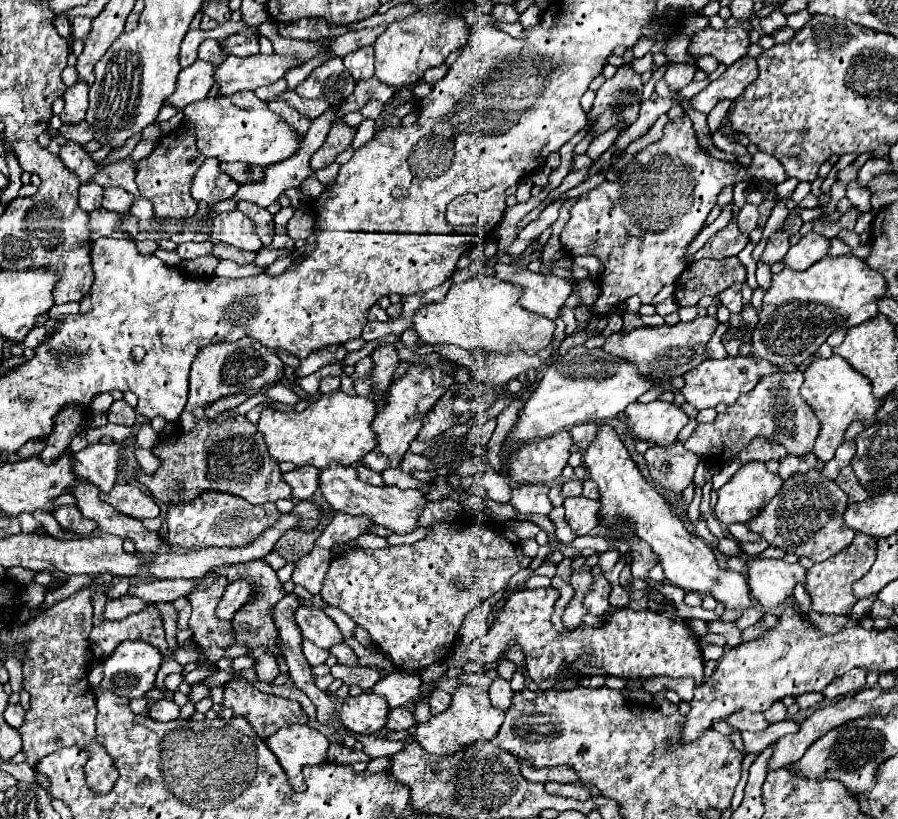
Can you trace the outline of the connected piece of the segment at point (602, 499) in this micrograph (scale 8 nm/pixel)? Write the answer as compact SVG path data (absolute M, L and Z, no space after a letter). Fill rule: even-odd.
M601 425L595 443L589 445L585 457L589 477L599 487L599 525L605 529L629 527L641 541L645 541L653 553L661 559L667 581L681 587L683 591L695 591L701 595L713 595L725 611L747 611L753 605L751 589L741 573L721 569L717 555L701 537L695 537L685 529L681 519L673 513L669 503L659 495L639 473L625 445L609 425Z

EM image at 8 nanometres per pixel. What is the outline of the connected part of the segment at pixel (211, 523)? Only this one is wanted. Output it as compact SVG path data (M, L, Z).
M199 493L193 501L181 501L181 505L167 505L165 521L167 535L165 541L171 547L201 547L201 545L217 545L217 547L239 547L251 543L265 527L275 523L279 511L275 503L251 505L243 497L231 497L231 493Z

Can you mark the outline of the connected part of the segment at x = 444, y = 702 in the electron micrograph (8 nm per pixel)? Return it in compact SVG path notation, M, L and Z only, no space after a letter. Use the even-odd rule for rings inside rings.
M431 689L429 697L427 697L427 703L429 703L429 709L431 709L431 715L437 715L441 711L445 711L451 703L451 695L441 691L441 689Z

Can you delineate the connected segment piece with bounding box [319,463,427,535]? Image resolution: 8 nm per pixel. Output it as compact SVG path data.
M337 463L329 465L327 469L321 471L319 477L319 489L329 501L329 505L337 511L351 513L355 517L365 515L371 519L371 523L385 527L397 535L411 533L419 527L419 515L425 507L425 493L421 489L399 489L399 487L375 487L369 483L363 483L353 467L341 467Z

